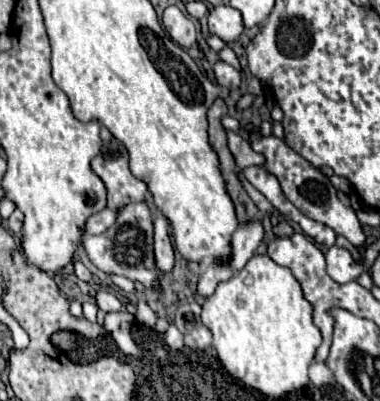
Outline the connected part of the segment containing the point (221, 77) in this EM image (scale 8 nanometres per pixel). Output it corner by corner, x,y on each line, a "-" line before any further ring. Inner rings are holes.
217,61
213,65
213,71
215,71
215,77
217,77
217,83
223,85
223,87
239,87
241,83
241,75
237,69
233,69
231,65
223,63
223,61

